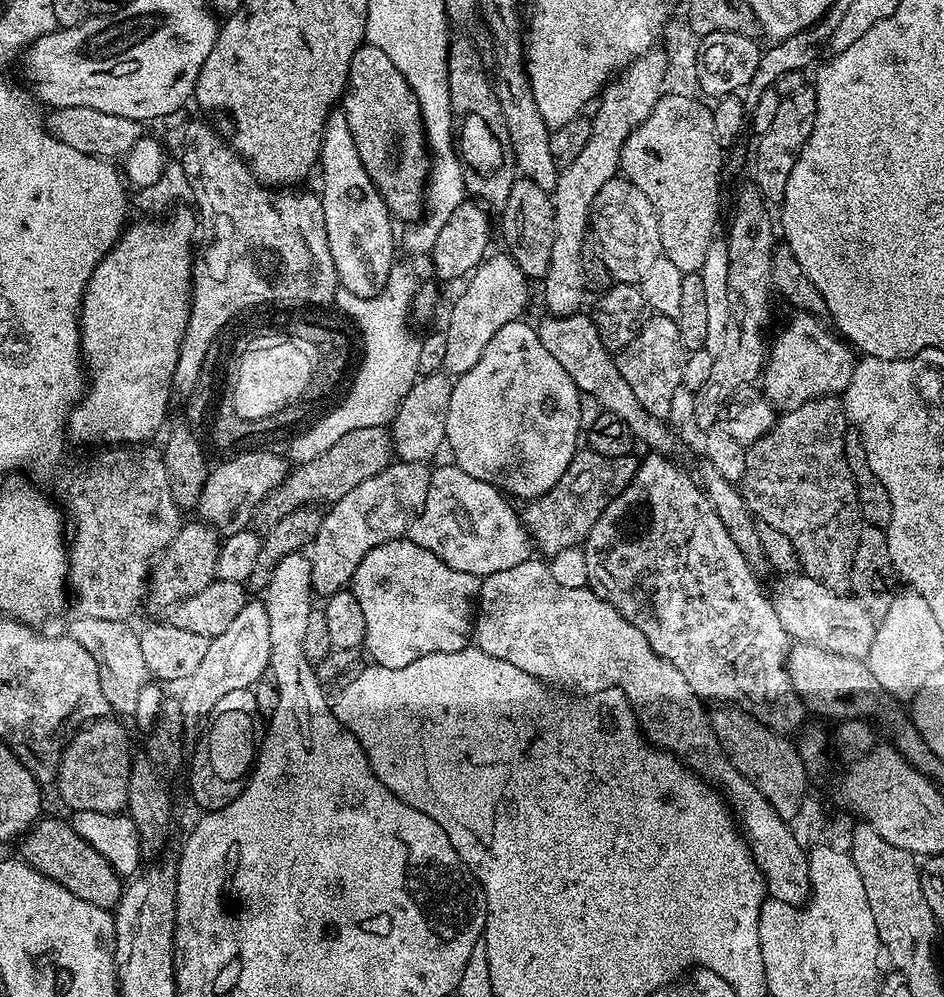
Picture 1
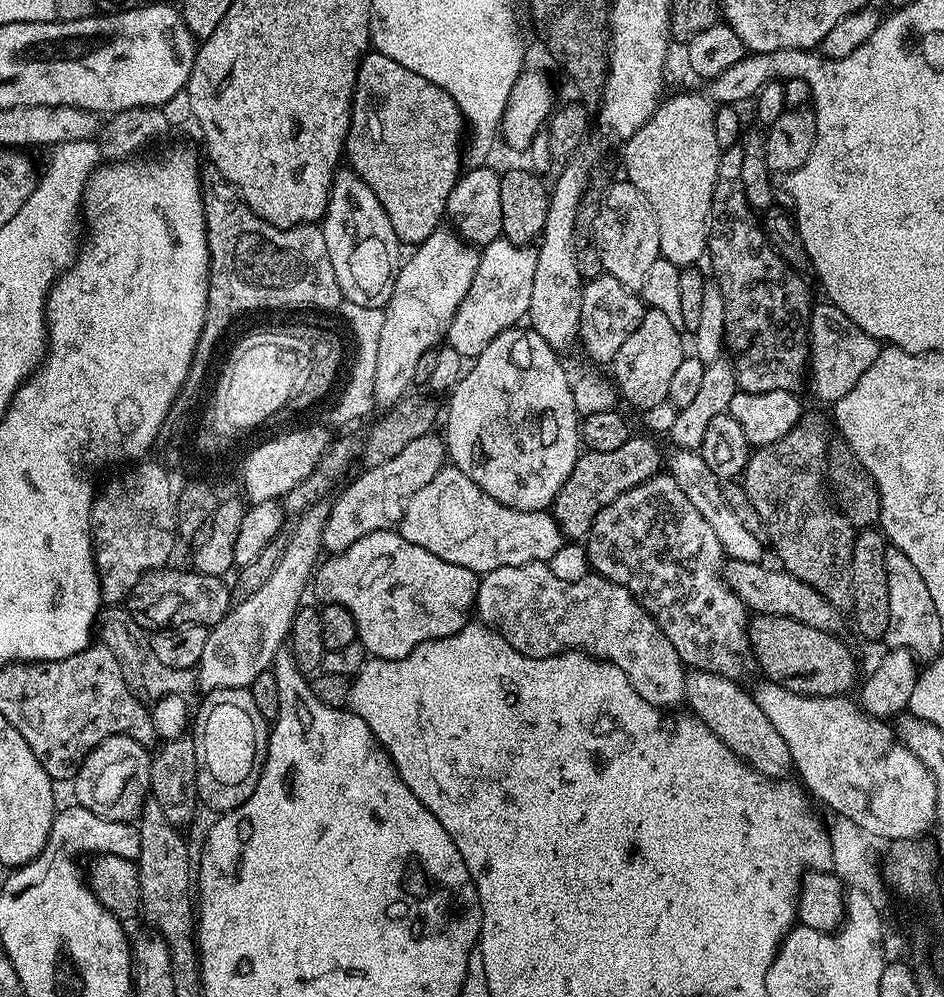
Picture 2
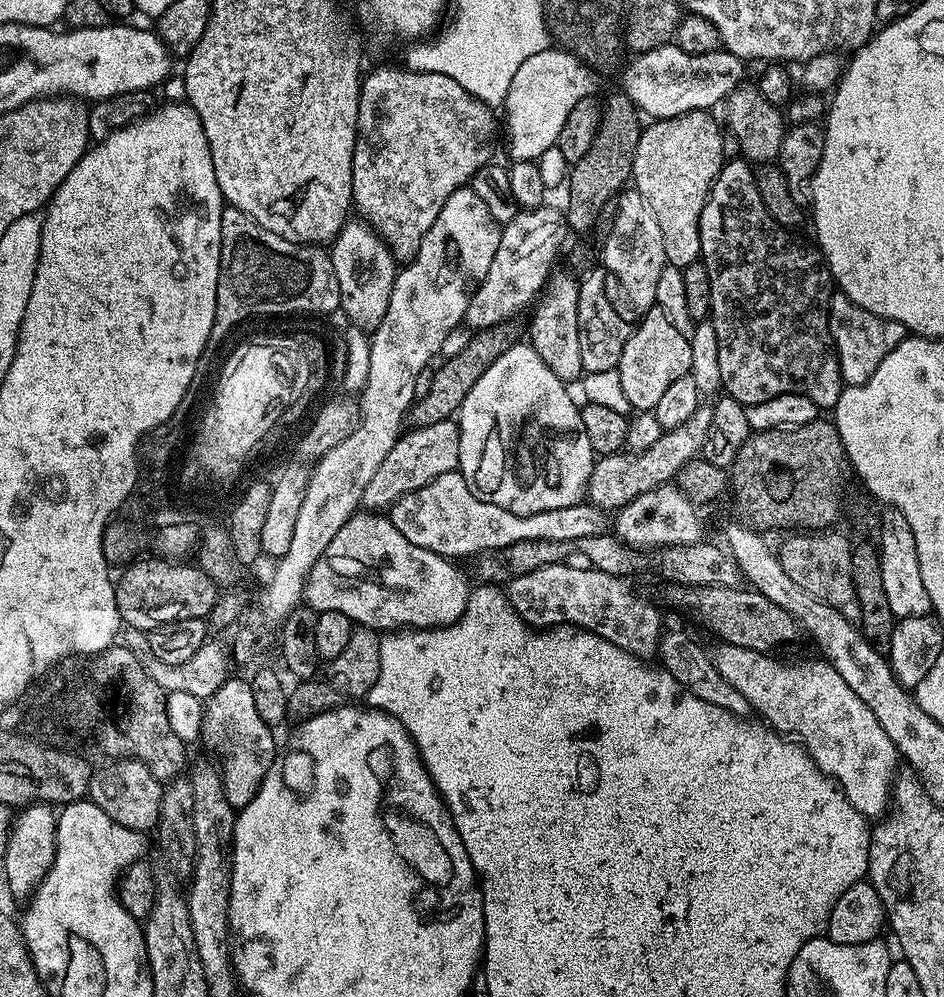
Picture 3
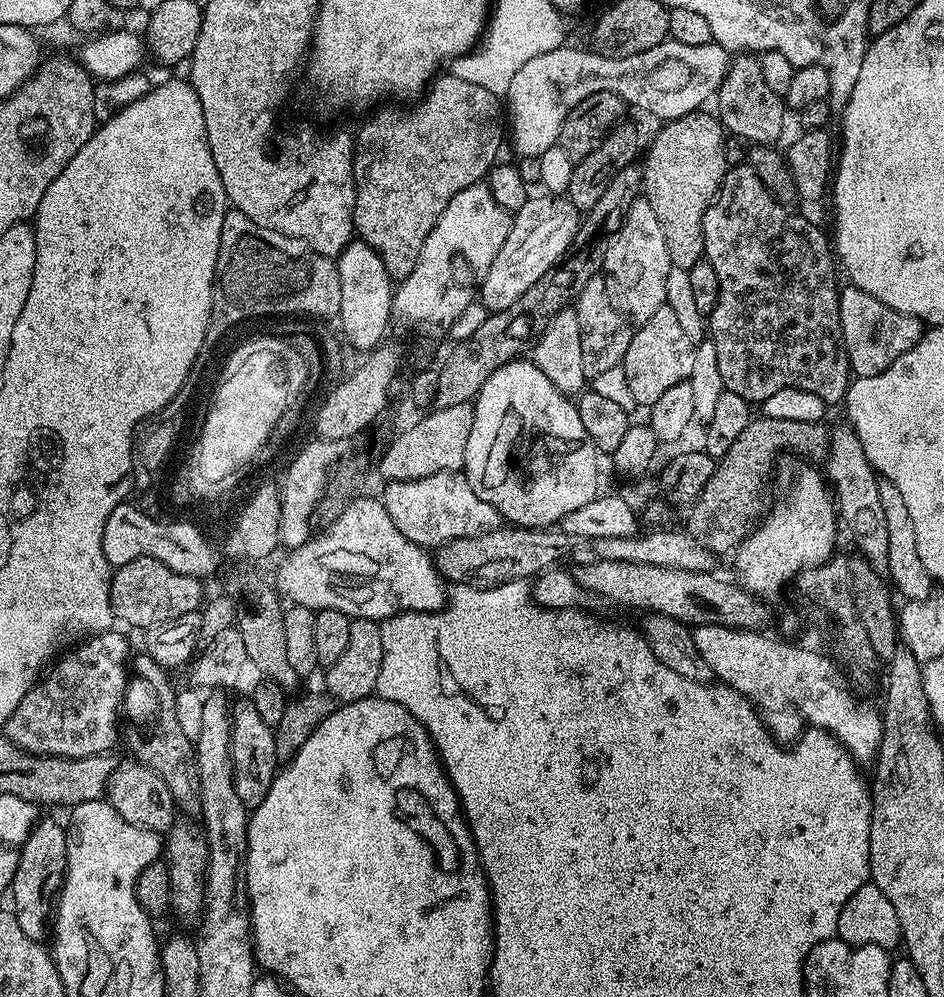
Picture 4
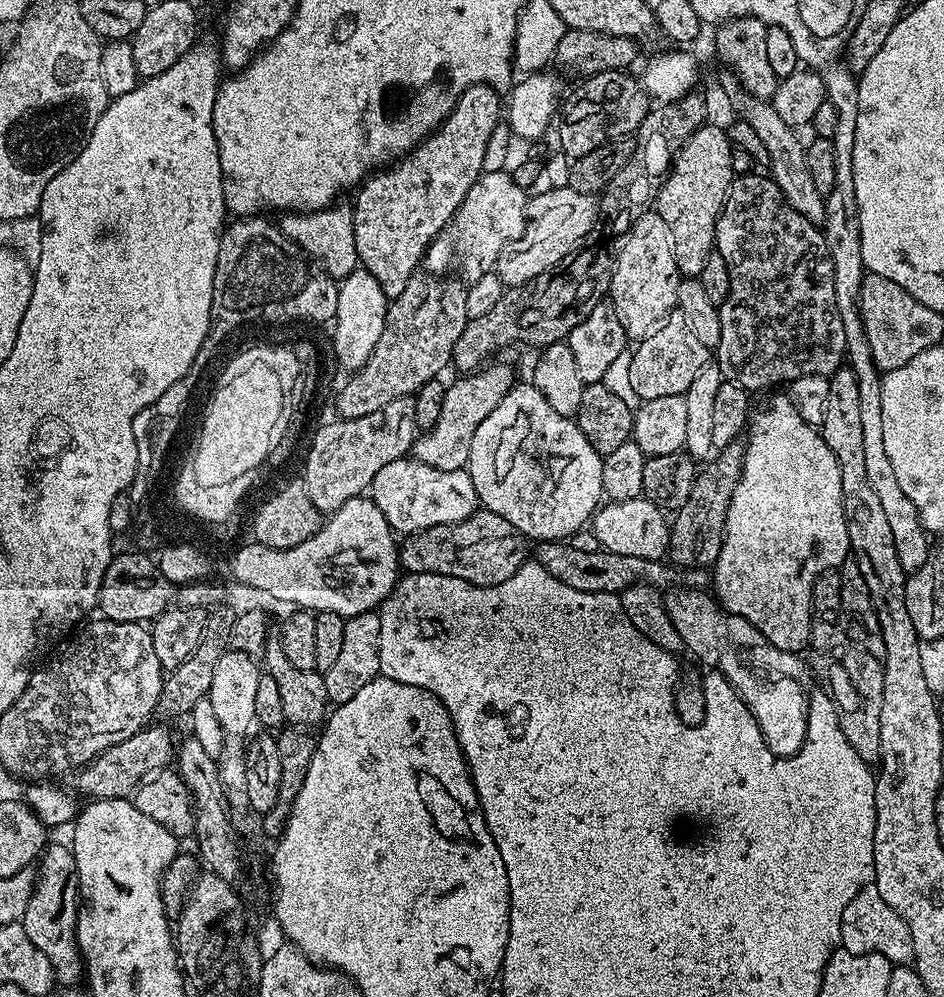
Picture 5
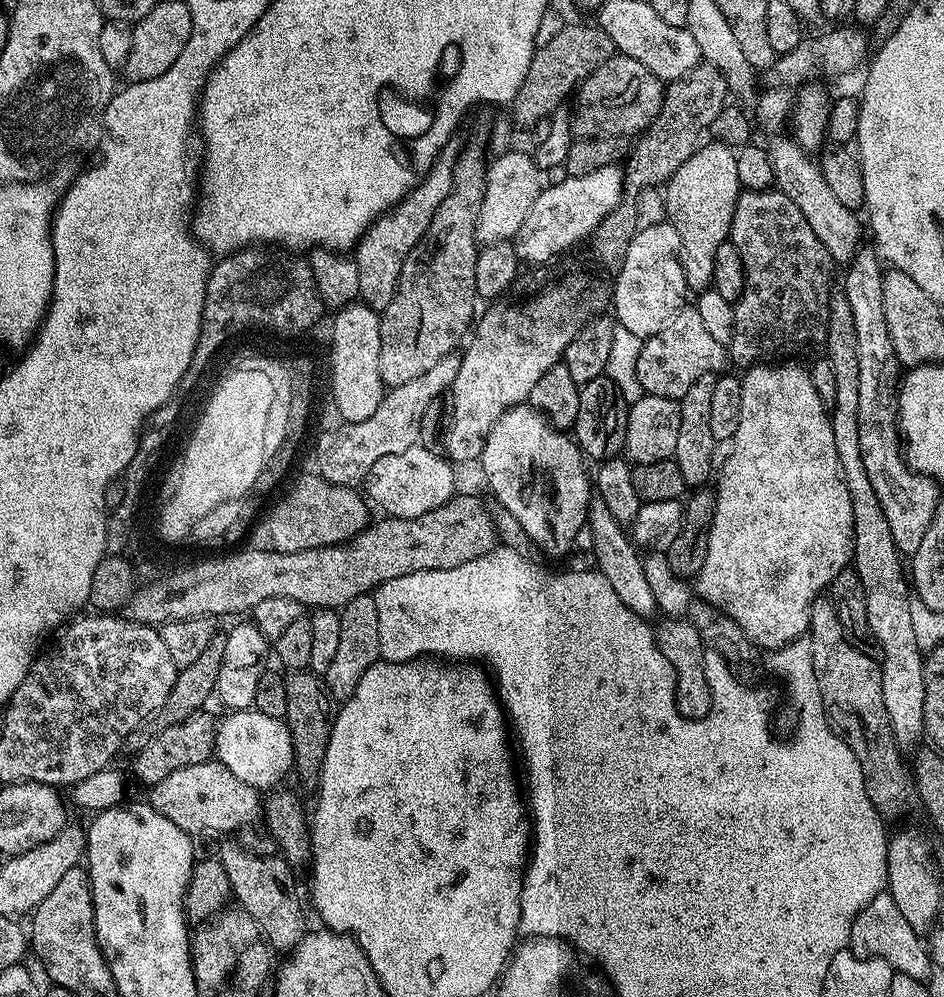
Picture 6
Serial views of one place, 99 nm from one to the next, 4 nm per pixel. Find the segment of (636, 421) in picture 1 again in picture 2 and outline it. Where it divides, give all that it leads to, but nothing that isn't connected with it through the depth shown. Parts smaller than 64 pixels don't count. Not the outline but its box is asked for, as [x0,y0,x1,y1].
[666,447,766,563]

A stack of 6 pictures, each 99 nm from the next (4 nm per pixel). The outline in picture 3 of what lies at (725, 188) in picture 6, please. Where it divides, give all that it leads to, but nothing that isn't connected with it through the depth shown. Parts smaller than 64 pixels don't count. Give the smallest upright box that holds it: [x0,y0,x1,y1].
[631,111,724,269]

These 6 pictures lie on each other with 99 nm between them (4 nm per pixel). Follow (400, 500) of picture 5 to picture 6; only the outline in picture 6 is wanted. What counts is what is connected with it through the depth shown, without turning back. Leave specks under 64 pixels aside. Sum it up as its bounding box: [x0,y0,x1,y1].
[362,442,457,518]

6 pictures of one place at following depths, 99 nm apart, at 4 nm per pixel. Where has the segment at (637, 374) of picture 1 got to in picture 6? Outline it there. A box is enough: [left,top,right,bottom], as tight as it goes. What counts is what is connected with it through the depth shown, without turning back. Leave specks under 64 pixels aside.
[638,306,730,401]

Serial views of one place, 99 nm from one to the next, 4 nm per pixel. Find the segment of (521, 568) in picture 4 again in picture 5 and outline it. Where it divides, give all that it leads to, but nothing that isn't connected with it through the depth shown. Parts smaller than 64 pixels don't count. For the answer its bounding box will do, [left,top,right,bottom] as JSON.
[399,510,530,588]

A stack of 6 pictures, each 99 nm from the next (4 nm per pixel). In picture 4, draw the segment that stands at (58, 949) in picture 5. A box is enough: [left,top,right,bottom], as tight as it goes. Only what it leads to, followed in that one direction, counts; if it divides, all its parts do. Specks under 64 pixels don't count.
[10,819,68,941]

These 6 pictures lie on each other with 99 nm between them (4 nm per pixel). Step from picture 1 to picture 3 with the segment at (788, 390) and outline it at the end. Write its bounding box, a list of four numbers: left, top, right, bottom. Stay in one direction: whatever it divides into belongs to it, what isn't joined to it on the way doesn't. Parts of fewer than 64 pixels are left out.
[828,290,906,385]

